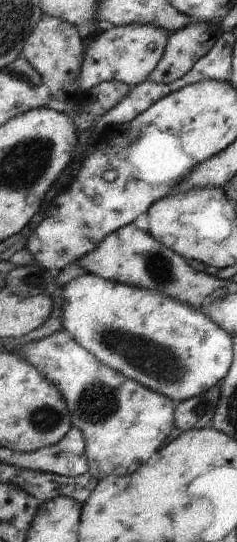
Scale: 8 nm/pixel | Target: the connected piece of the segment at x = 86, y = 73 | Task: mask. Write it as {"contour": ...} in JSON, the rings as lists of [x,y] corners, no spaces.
{"contour":[[[129,24],[100,31],[86,41],[81,73],[77,77],[79,89],[84,93],[101,82],[121,81],[131,86],[144,82],[157,67],[167,44],[167,31],[155,25]]]}

